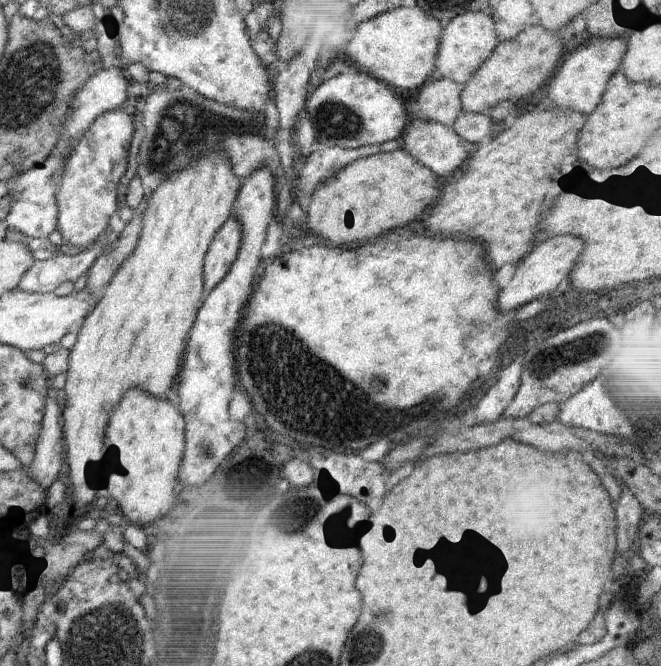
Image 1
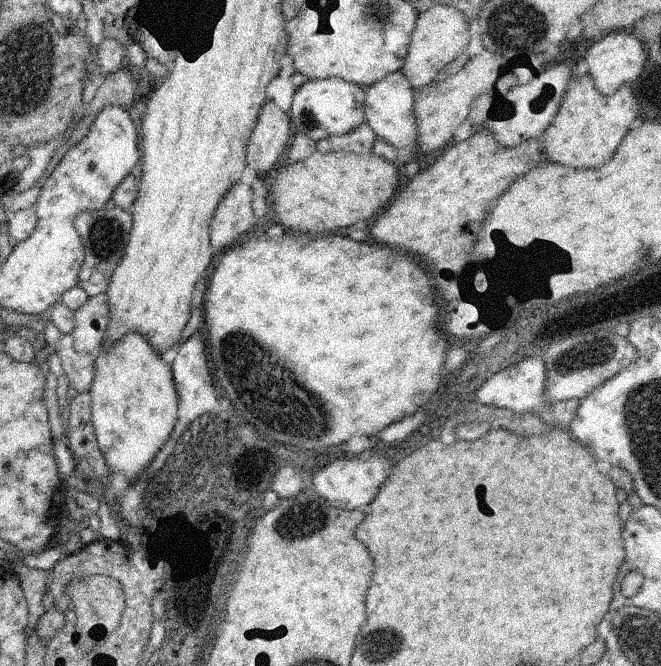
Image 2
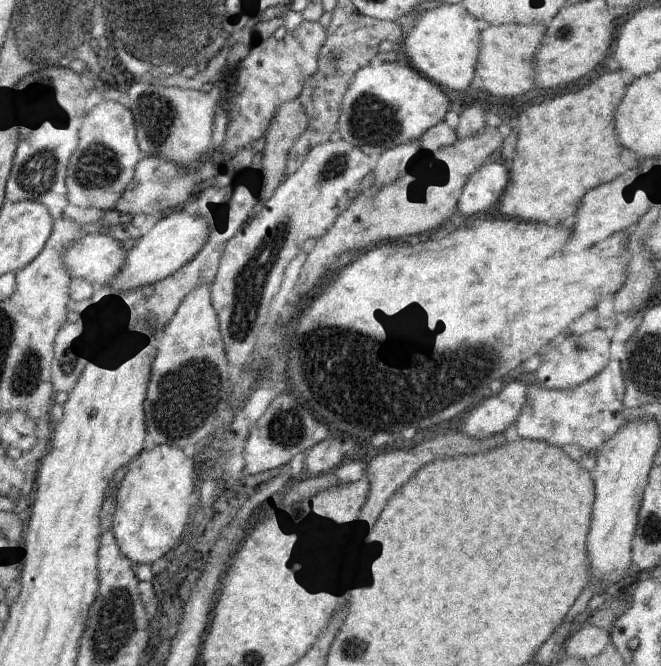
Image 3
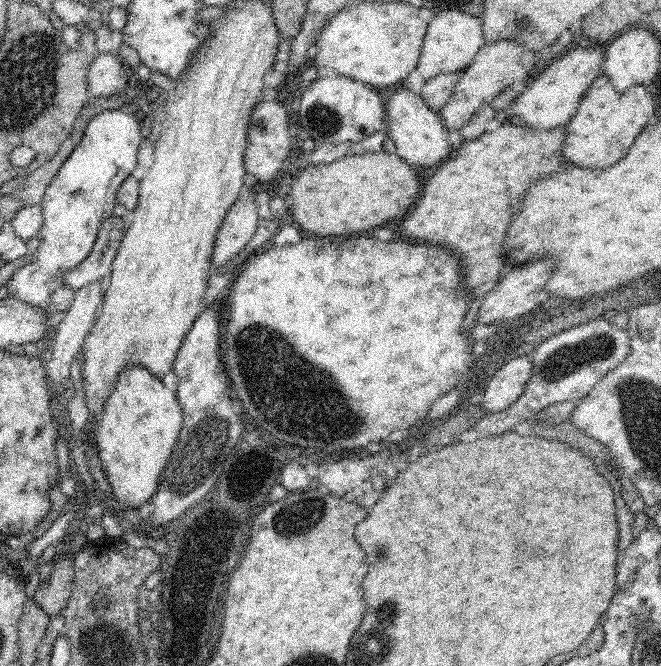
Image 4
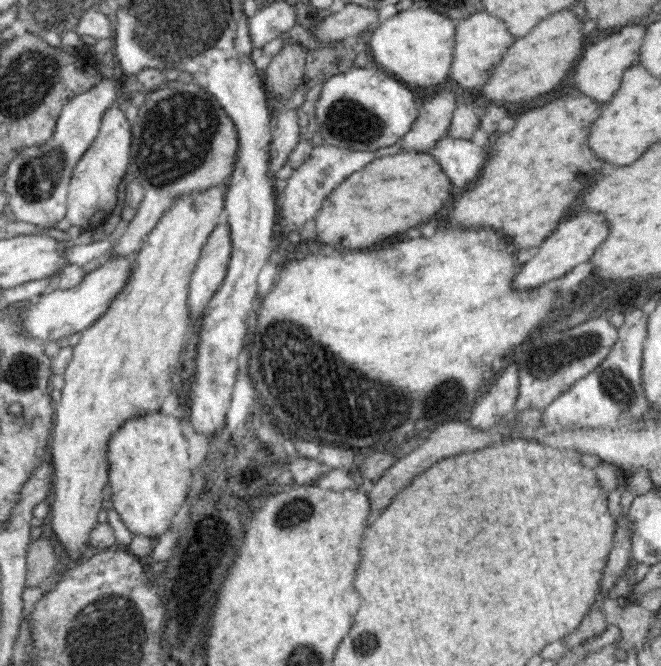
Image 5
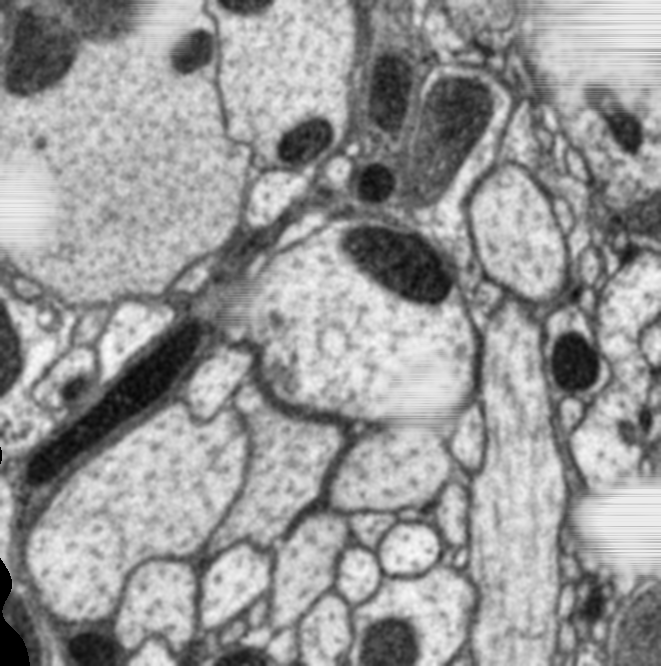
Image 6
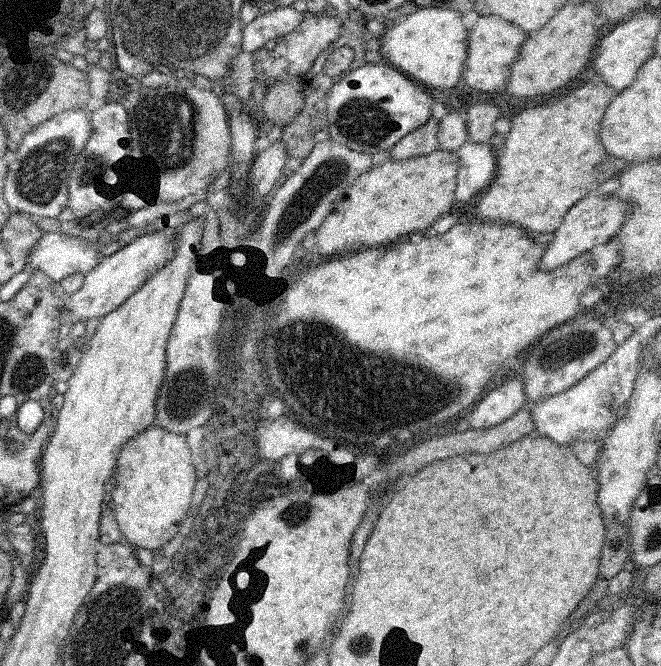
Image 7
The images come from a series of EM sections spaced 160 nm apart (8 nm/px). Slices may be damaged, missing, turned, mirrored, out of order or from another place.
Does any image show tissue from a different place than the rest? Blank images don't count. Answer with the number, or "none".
none

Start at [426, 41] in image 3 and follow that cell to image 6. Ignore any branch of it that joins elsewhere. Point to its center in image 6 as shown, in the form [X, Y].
[412, 627]

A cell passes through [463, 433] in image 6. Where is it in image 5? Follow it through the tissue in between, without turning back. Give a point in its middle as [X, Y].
[208, 277]

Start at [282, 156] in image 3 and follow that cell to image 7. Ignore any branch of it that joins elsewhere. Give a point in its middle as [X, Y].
[284, 100]

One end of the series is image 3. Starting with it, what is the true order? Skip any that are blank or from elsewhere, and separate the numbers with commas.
3, 7, 5, 1, 4, 2, 6

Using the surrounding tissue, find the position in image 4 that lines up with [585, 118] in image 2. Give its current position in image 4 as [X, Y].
[585, 118]

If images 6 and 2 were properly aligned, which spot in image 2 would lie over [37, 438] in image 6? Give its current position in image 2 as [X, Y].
[642, 317]

